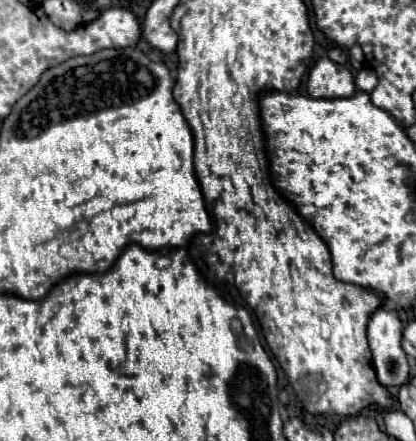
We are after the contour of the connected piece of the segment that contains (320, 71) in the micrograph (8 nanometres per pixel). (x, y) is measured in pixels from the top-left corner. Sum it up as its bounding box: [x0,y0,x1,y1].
[308,58,356,98]

